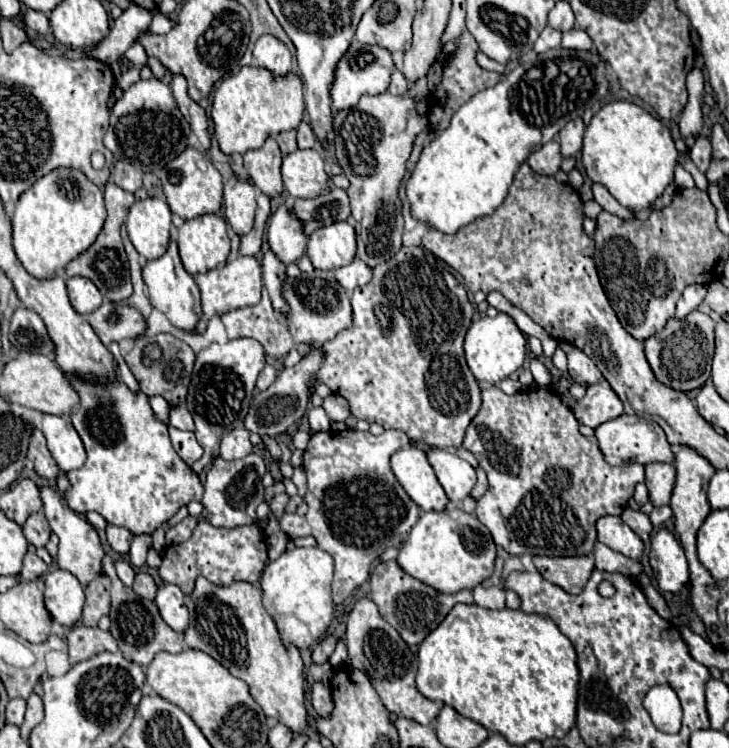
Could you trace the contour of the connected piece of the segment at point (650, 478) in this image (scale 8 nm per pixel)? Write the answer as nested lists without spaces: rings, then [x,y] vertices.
[[[667,463],[645,465],[645,485],[649,489],[649,501],[659,505],[669,505],[671,491],[675,485],[675,467]]]

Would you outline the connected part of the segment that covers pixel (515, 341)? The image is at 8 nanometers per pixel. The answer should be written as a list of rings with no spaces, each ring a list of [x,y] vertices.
[[[497,313],[495,317],[481,317],[473,321],[473,325],[465,335],[465,359],[479,383],[483,381],[499,383],[501,379],[509,377],[523,365],[525,355],[527,355],[527,339],[513,321],[513,317],[507,313]]]

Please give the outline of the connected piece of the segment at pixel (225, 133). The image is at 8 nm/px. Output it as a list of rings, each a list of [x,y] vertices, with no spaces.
[[[241,67],[235,75],[221,81],[213,99],[213,125],[215,137],[223,153],[245,153],[249,149],[259,149],[267,137],[275,137],[281,131],[297,129],[303,121],[303,81],[297,73],[289,71],[285,75],[273,75],[265,67]]]

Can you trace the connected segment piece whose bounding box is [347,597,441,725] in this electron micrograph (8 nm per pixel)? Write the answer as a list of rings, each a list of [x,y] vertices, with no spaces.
[[[369,597],[359,599],[347,617],[347,645],[349,645],[347,663],[367,673],[371,685],[379,693],[389,713],[413,719],[421,725],[431,725],[437,719],[441,707],[435,701],[423,697],[415,687],[417,659],[413,651],[401,639],[401,635],[379,615],[377,605]]]

